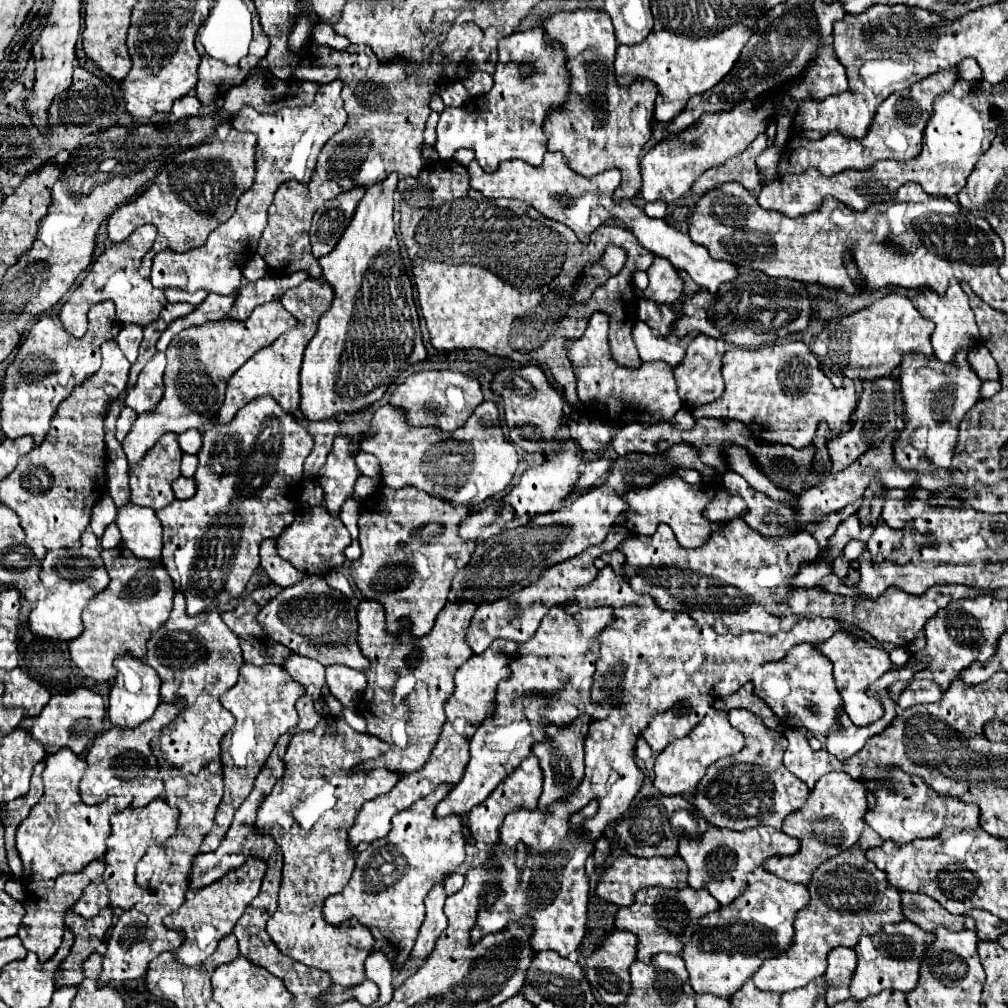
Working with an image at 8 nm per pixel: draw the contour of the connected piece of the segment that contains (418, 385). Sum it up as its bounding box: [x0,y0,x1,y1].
[389,371,483,431]

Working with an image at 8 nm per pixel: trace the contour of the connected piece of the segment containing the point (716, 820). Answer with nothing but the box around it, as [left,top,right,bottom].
[691,709,809,829]

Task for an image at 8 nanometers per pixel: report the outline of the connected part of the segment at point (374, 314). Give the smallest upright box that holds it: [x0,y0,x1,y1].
[301,173,427,421]

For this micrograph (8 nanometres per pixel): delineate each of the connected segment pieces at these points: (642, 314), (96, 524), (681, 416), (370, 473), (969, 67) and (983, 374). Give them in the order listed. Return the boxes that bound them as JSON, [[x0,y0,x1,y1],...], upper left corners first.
[[637,299,675,337],[91,495,117,537],[671,409,695,429],[357,451,381,481],[959,57,981,81],[967,345,999,381]]

